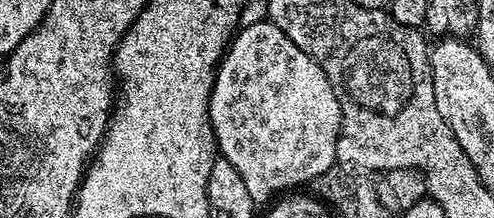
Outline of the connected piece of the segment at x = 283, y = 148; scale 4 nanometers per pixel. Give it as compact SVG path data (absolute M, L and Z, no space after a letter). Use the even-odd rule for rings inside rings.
M268 22L247 25L234 35L225 55L221 58L221 63L217 66L217 81L213 84L213 93L209 99L209 123L213 126L213 138L220 155L227 162L231 162L235 170L239 170L239 178L243 178L247 194L251 194L255 202L269 199L272 201L278 194L300 189L337 164L337 137L341 135L343 121L341 103L335 98L331 82L327 82L327 74L323 74L320 66L310 56L303 54L303 50L299 50L299 46L295 46L295 42L291 42L291 38L287 38L287 34L279 30L279 26Z

